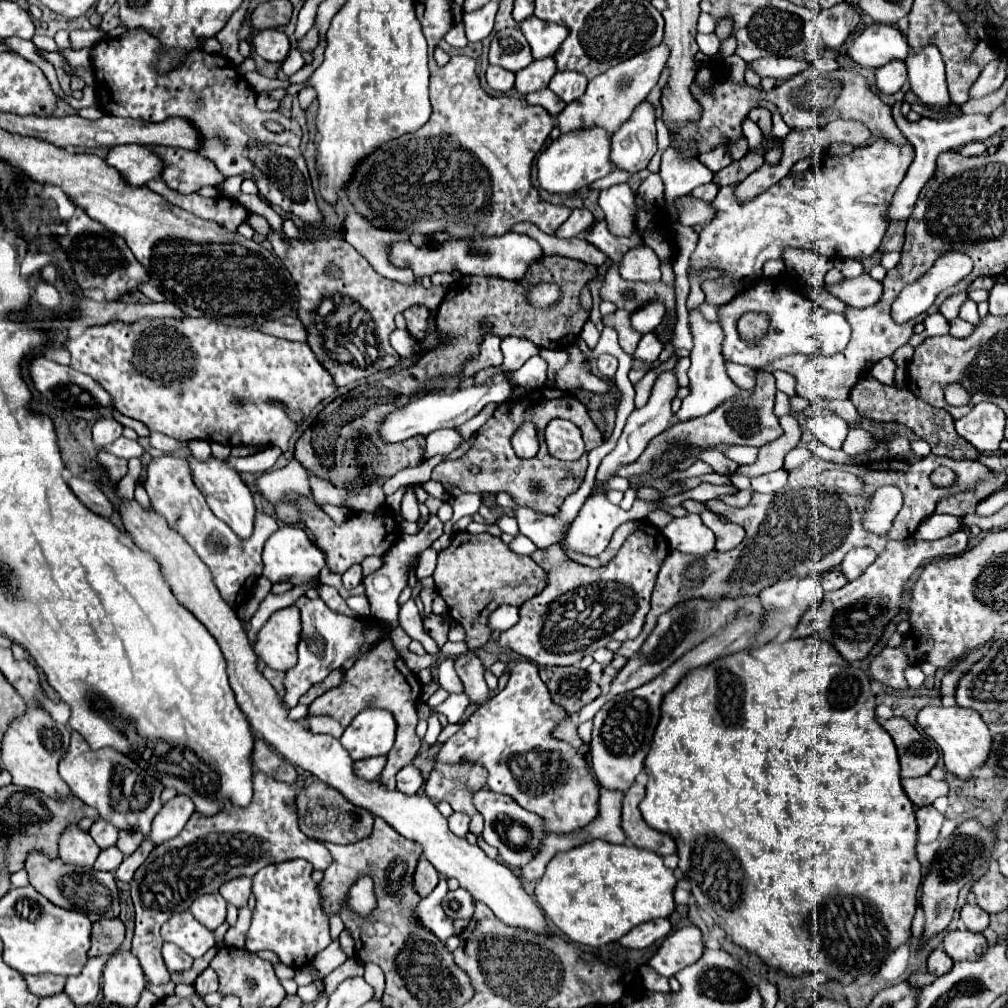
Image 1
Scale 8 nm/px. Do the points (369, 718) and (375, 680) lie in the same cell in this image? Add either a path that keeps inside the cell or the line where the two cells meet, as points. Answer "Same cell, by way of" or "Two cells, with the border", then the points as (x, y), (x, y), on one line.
Two cells, with the border (345, 728), (350, 725), (352, 719), (361, 710), (372, 707), (387, 709), (394, 715), (397, 723), (395, 743), (387, 756)

